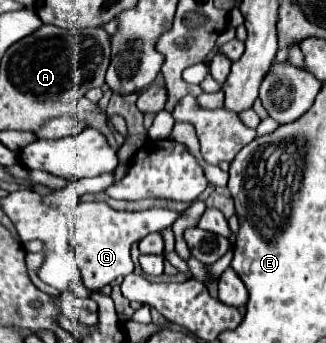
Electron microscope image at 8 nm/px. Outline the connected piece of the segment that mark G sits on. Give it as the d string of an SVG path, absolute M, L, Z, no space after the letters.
M80 202L68 214L68 228L72 232L72 248L76 250L78 270L84 286L88 290L102 290L116 278L128 276L134 270L130 260L130 246L136 240L142 240L150 232L160 232L166 226L172 226L178 218L178 212L152 208L144 212L120 212L110 208L106 202Z

